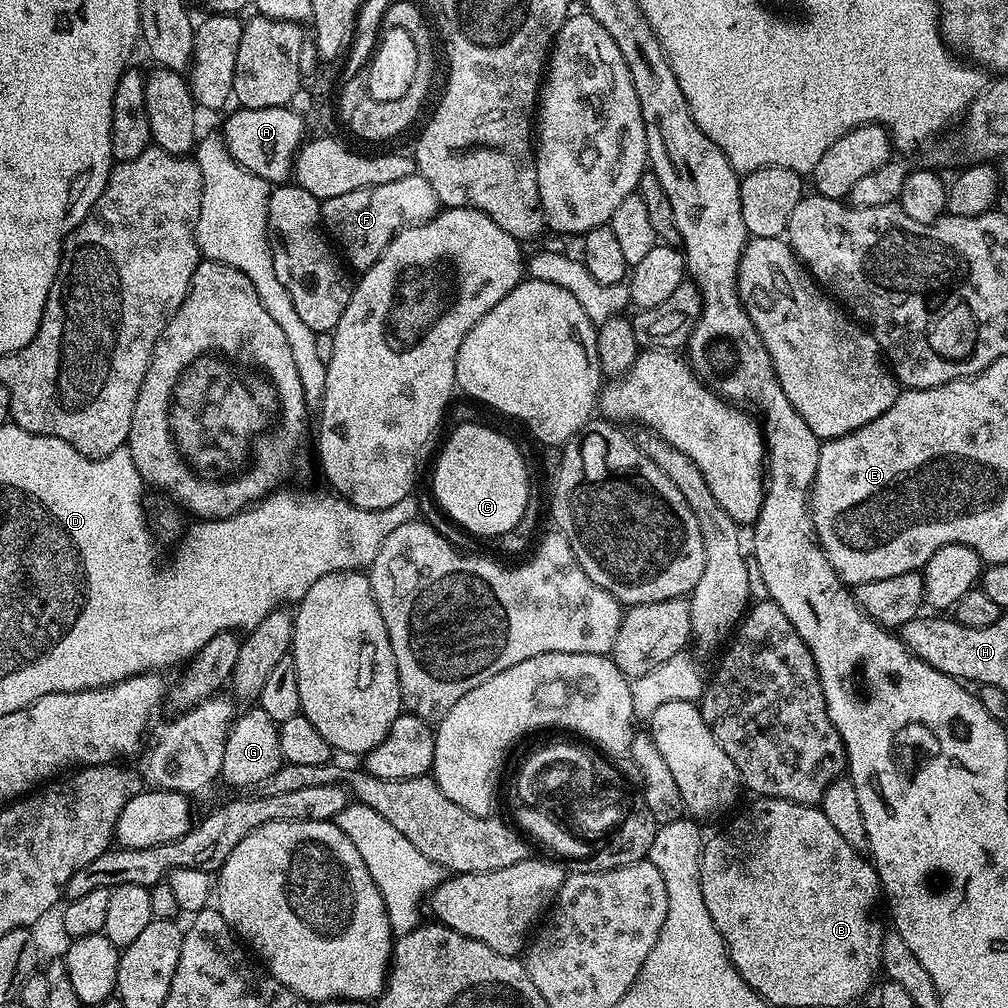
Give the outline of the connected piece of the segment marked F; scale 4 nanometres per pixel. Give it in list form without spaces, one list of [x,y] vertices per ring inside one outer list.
[[[413,174],[406,178],[398,178],[394,182],[382,182],[380,186],[350,190],[350,194],[338,194],[338,198],[325,200],[320,205],[320,219],[327,235],[338,245],[343,259],[349,265],[352,263],[357,270],[363,270],[374,266],[376,259],[383,254],[388,243],[401,228],[410,224],[423,224],[424,221],[432,219],[441,208],[438,194],[434,194],[434,186],[430,186],[430,182],[426,182],[424,176]]]

